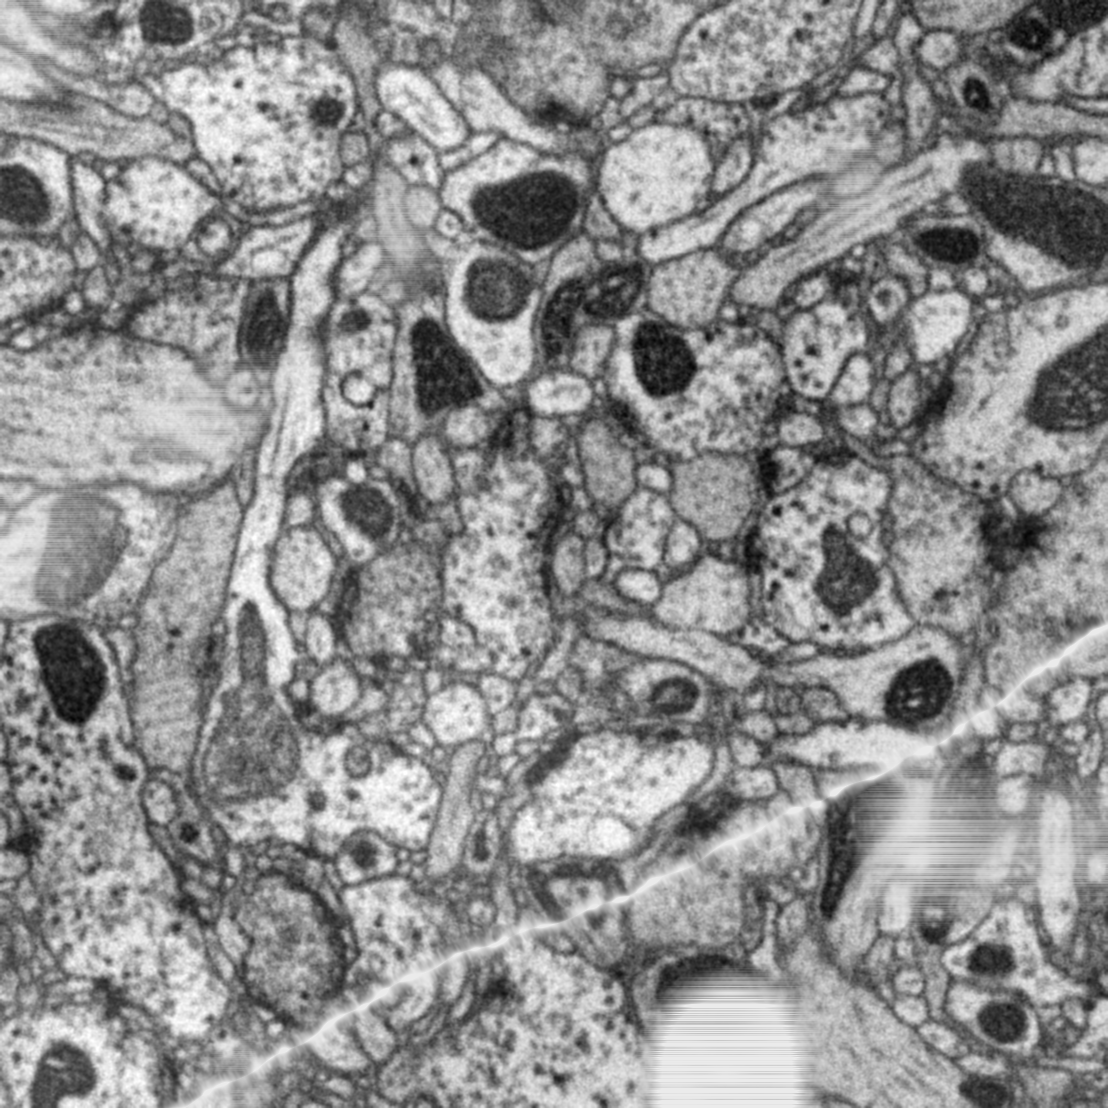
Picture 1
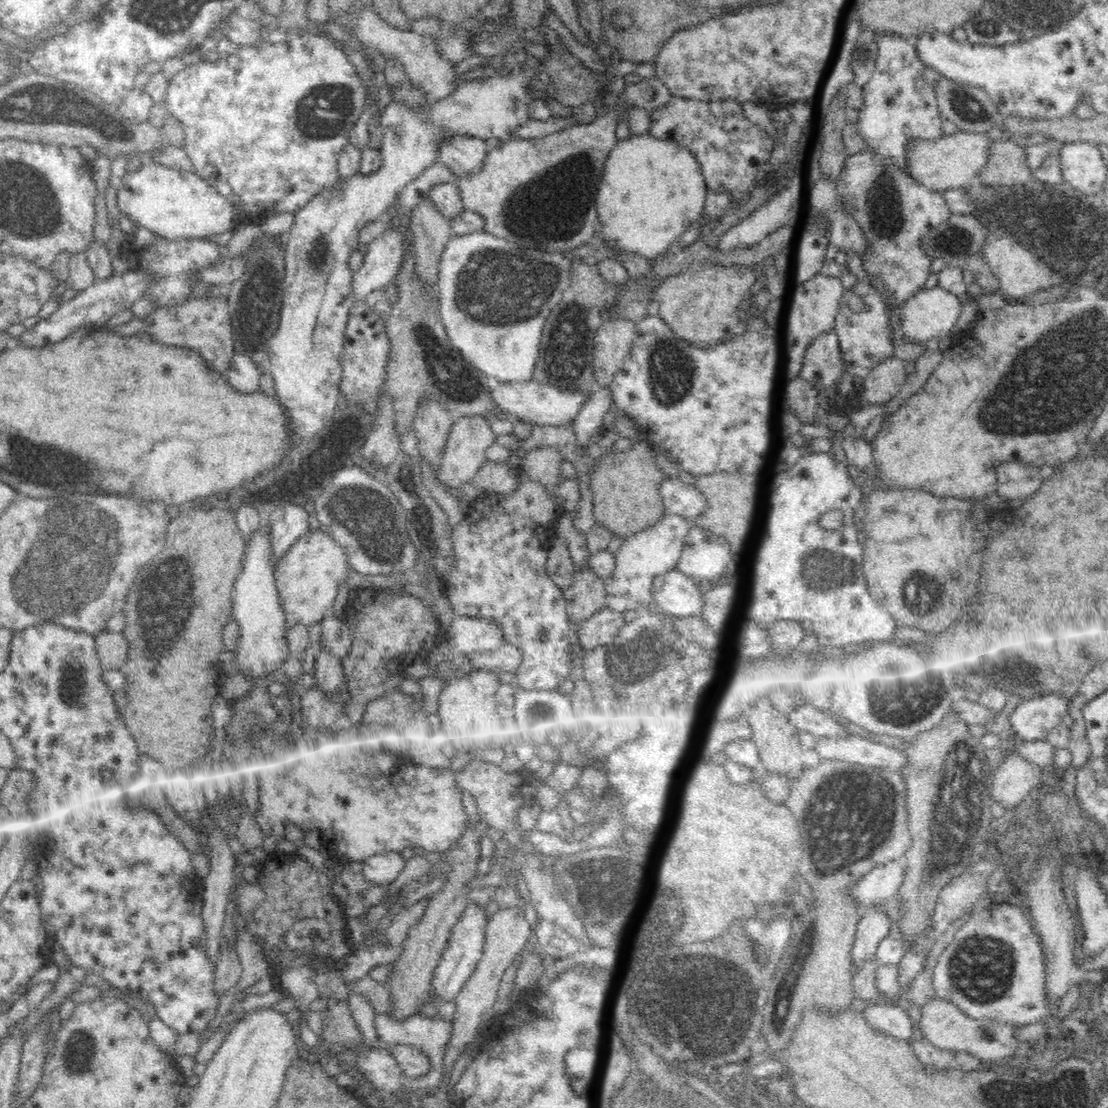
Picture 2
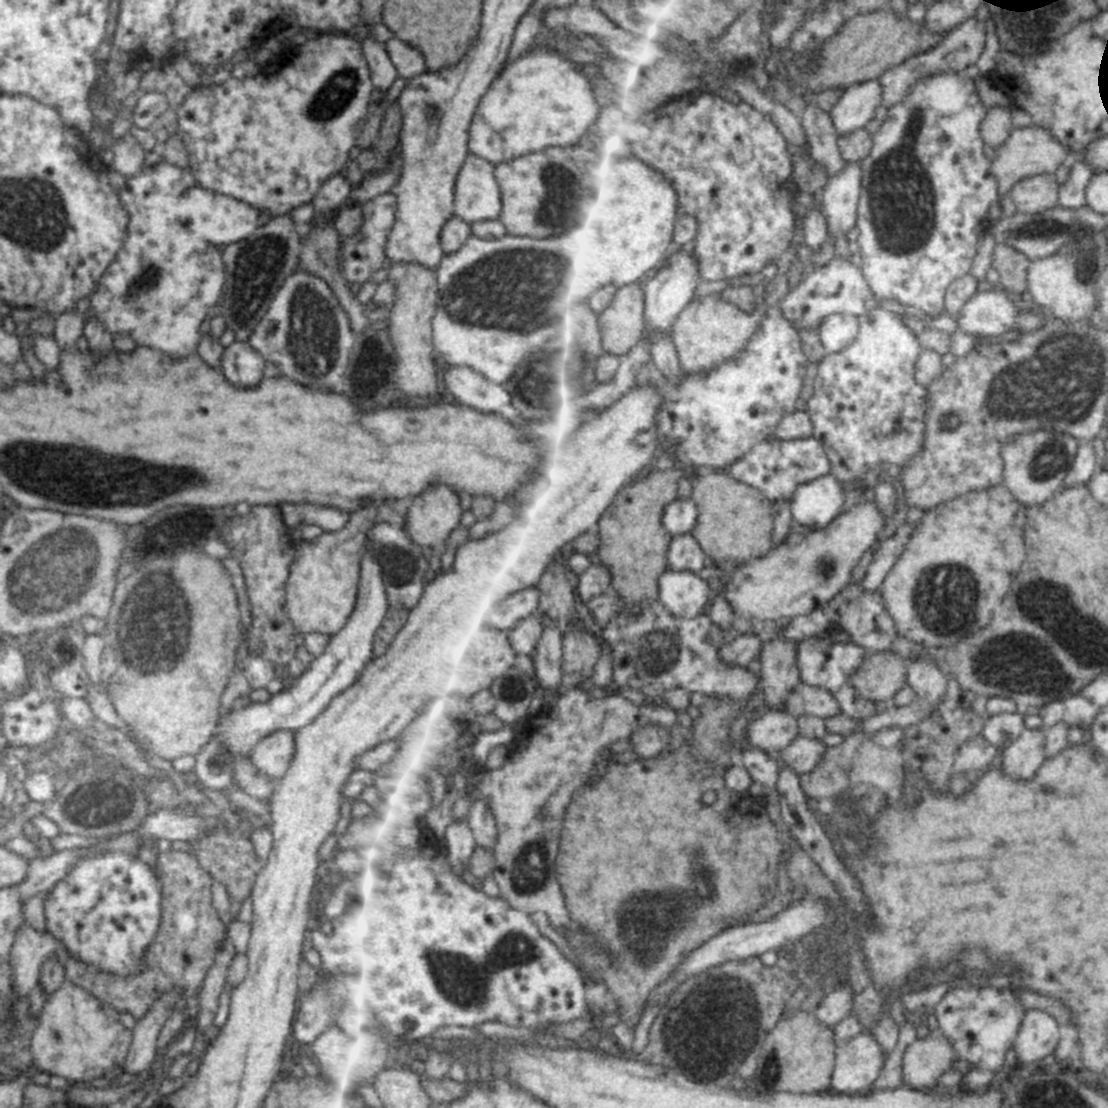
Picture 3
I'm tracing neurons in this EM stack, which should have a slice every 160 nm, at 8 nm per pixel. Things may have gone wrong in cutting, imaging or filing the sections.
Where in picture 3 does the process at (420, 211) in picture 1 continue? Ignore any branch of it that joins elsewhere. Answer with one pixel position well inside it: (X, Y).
(410, 327)

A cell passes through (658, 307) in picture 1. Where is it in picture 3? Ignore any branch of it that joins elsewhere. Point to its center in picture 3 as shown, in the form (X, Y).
(711, 330)

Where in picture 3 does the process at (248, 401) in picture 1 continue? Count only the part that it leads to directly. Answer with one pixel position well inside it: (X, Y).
(244, 367)

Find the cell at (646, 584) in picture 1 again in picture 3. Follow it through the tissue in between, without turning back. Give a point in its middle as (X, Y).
(685, 594)

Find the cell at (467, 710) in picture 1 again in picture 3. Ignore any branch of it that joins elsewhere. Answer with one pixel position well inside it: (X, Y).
(492, 653)

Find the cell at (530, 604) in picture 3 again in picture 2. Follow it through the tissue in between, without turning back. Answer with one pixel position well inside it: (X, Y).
(469, 635)

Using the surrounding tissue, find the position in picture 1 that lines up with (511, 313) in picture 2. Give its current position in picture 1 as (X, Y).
(504, 313)

